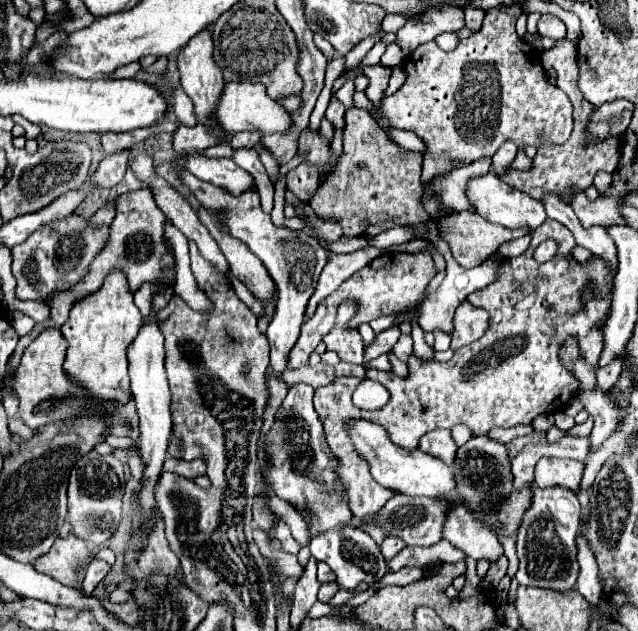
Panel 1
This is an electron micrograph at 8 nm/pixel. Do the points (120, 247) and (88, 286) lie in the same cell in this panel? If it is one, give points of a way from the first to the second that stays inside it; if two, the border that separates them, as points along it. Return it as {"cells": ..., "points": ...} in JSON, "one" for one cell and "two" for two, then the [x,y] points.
{"cells":"one","points":[[107,266]]}

